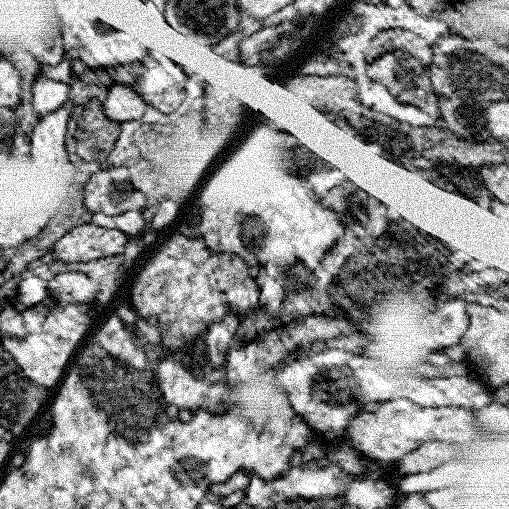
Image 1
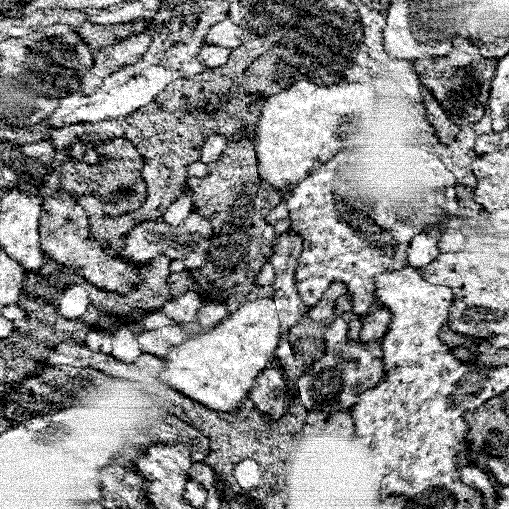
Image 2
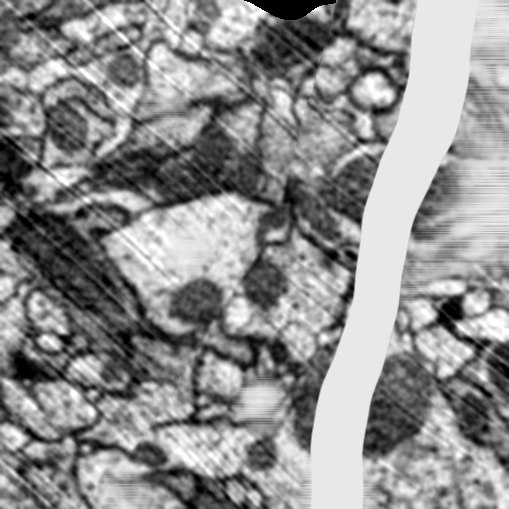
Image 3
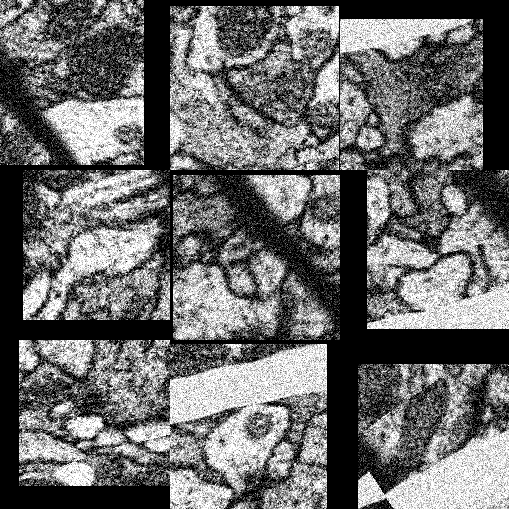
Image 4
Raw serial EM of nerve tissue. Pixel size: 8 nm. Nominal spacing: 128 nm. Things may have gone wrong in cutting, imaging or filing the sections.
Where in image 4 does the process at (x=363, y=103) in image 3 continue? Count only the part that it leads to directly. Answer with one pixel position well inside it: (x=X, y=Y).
(x=237, y=25)

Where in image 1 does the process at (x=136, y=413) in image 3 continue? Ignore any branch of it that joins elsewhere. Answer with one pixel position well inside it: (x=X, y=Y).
(x=282, y=433)

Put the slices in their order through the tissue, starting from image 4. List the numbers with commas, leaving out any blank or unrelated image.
4, 2, 1, 3

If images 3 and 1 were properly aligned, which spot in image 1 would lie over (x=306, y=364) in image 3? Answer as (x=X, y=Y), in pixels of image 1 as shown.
(x=165, y=367)

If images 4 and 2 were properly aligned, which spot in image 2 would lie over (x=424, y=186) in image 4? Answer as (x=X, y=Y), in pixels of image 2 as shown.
(x=240, y=246)

